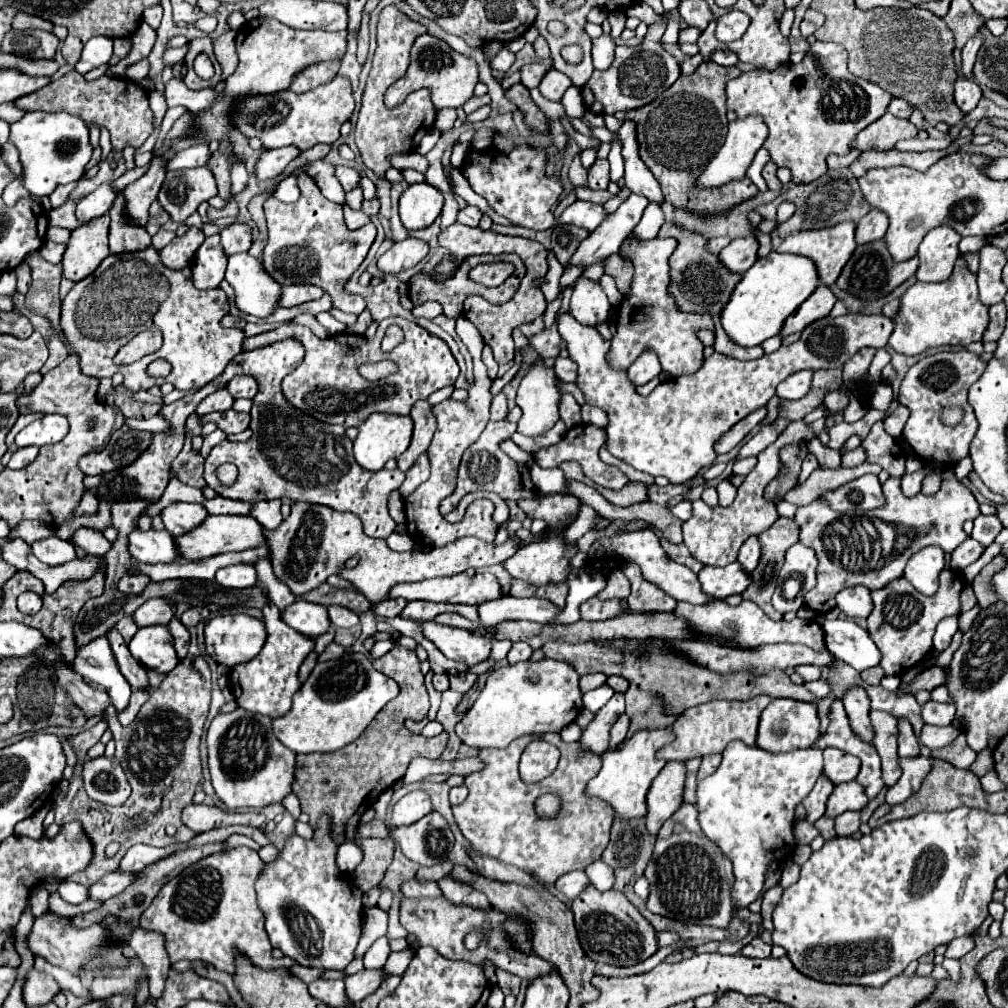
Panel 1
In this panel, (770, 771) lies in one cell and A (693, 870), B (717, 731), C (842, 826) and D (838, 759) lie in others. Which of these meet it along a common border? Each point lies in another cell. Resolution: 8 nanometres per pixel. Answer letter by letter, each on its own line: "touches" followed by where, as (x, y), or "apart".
A: touches (721, 852)
B: touches (738, 739)
C: apart
D: touches (822, 762)

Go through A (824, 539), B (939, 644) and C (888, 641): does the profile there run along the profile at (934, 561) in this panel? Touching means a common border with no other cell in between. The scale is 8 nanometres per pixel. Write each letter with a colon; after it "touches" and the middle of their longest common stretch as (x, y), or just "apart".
A: touches (920, 550)
B: apart
C: touches (935, 591)

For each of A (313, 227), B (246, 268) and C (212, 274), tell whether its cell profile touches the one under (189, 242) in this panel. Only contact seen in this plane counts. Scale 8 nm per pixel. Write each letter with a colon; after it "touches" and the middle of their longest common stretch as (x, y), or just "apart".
A: apart
B: apart
C: touches (197, 250)

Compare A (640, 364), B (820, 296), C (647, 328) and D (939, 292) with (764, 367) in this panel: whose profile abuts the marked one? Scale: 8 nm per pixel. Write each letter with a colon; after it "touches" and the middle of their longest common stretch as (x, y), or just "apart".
A: touches (629, 378)
B: touches (813, 321)
C: touches (607, 361)
D: touches (892, 331)

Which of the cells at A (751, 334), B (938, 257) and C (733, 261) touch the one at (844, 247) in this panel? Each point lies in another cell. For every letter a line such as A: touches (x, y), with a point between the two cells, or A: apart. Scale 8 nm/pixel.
A: touches (806, 257)
B: apart
C: apart

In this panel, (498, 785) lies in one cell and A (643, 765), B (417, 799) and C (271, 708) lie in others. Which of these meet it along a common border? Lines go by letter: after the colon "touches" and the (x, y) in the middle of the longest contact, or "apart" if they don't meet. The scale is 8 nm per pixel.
A: touches (594, 797)
B: apart
C: apart

